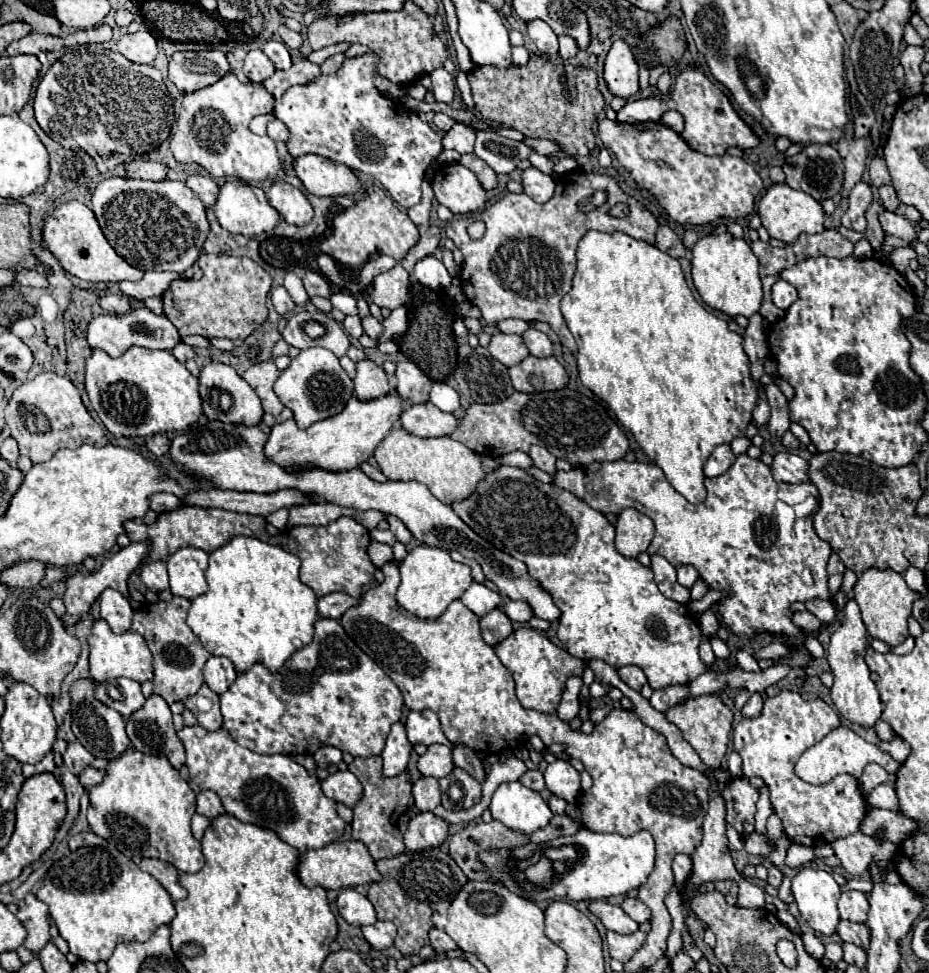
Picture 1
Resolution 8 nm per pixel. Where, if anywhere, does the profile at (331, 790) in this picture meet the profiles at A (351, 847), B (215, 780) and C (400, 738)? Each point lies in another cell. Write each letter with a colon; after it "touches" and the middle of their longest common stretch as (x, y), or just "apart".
A: apart
B: touches (324, 793)
C: apart

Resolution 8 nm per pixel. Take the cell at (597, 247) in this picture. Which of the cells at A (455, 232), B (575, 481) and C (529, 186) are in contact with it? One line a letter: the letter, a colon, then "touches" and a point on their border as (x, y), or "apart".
A: touches (575, 269)
B: touches (676, 489)
C: apart

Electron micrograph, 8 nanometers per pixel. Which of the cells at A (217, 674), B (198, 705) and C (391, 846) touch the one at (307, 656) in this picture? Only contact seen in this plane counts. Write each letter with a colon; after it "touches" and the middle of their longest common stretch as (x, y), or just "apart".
A: touches (230, 684)
B: touches (220, 711)
C: touches (367, 756)

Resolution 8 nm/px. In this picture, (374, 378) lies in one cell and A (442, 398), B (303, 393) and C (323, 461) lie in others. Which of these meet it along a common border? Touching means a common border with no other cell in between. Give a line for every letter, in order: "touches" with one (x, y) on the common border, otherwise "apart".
A: apart
B: touches (353, 386)
C: touches (372, 398)

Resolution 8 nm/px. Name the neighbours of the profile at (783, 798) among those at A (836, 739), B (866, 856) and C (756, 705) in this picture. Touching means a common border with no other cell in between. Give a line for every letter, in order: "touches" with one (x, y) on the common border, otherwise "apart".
A: touches (829, 779)
B: touches (844, 836)
C: touches (760, 712)

